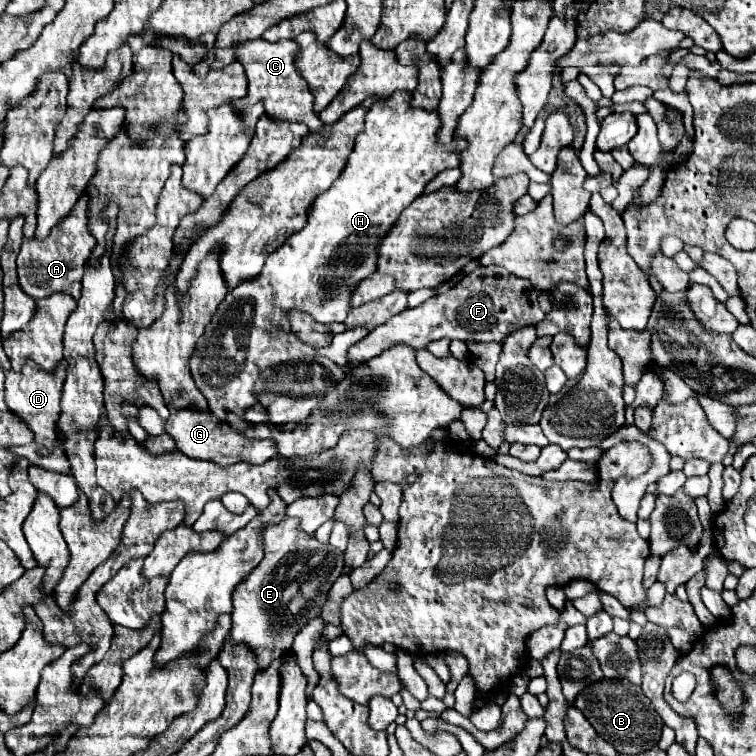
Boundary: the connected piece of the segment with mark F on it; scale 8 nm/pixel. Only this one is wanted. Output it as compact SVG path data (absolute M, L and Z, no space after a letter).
M480 266L472 274L464 276L454 288L440 296L432 296L418 308L404 310L390 318L386 324L374 328L364 340L350 346L348 362L360 364L382 354L390 346L406 344L412 348L426 348L428 342L444 336L464 342L502 342L514 330L524 326L536 326L544 320L544 312L538 304L536 288L518 276L500 270L500 266Z

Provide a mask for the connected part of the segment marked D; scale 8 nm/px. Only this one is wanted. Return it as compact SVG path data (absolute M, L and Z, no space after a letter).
M28 360L20 372L6 372L4 380L4 400L8 408L20 416L28 428L34 432L34 440L38 446L54 446L56 440L56 422L60 416L60 394L62 394L62 384L64 384L64 374L66 374L66 360L62 360L54 372L42 372L32 360Z

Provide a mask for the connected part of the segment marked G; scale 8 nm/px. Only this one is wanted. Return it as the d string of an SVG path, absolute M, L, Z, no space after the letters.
M192 408L178 410L178 412L170 414L170 418L166 422L166 432L172 434L172 438L176 438L176 444L180 446L180 450L186 456L198 458L198 460L210 460L220 466L236 464L238 460L246 460L252 464L264 464L268 458L272 458L276 454L276 446L272 446L272 442L268 442L268 440L244 442L244 438L240 438L238 430L232 430L228 424L220 422L212 412L198 412Z

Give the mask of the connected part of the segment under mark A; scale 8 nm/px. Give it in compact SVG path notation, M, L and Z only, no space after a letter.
M88 194L80 196L72 212L50 230L48 238L24 238L18 254L18 278L22 290L34 300L56 292L72 294L76 300L80 298L80 278L84 274L84 264L96 246L96 238L88 230L88 202Z

